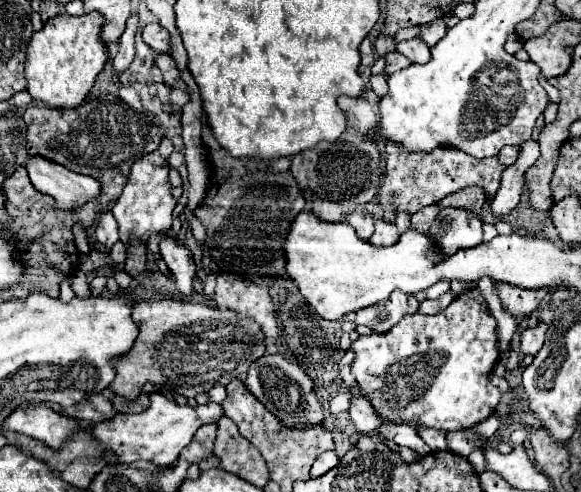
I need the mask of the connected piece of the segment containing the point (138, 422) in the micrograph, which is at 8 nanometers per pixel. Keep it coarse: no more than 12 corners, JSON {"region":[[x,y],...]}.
{"region":[[148,396],[140,414],[94,426],[120,464],[170,466],[220,404]]}

